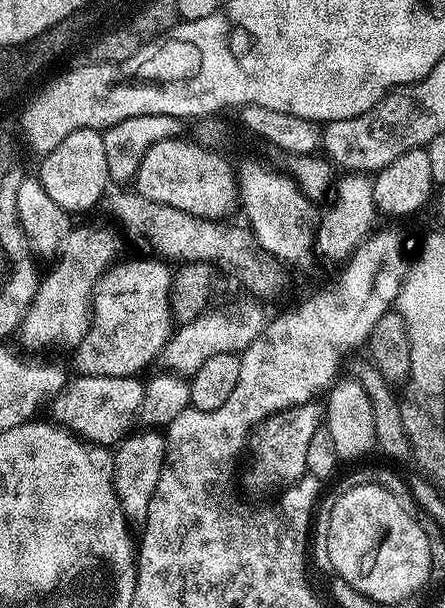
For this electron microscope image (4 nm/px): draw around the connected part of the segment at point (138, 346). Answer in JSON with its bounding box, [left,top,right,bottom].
[74,257,174,377]

